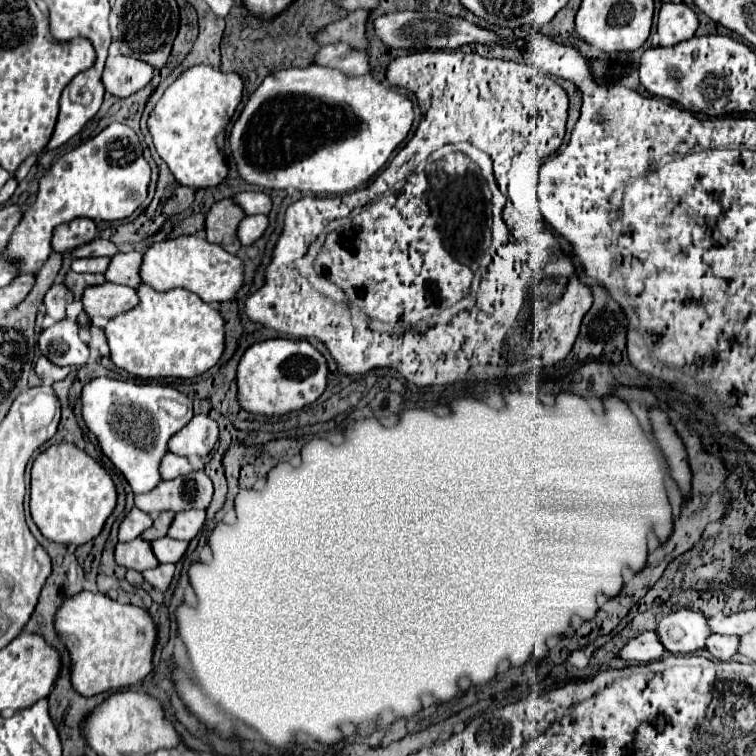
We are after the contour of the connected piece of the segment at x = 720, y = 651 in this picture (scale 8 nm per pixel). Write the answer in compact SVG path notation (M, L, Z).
M713 633L705 641L705 647L713 657L727 661L737 653L737 643L739 643L737 635L717 635L717 633Z

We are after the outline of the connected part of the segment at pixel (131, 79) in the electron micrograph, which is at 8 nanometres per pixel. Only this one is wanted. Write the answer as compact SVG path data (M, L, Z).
M109 57L103 73L103 83L115 97L129 97L143 89L155 75L155 67L133 57Z

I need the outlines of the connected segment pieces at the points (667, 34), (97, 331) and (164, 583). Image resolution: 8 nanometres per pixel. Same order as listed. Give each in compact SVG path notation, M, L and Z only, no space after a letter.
M665 3L659 11L657 33L661 37L661 45L675 45L679 41L687 41L695 35L699 27L699 19L691 7L685 3L673 5Z
M91 327L91 349L97 349L101 355L109 355L109 345L105 339L105 331L101 327Z
M161 565L157 569L151 569L151 571L145 571L143 577L147 583L151 583L155 589L159 589L161 593L165 593L173 581L173 575L175 575L175 565Z

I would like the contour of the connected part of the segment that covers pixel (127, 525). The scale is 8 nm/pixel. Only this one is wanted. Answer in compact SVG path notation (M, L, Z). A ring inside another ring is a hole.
M133 507L127 515L125 515L125 519L123 519L123 523L121 523L121 527L119 527L119 541L133 541L133 539L137 539L143 531L147 531L149 527L153 525L153 519L147 515L147 513L143 513L141 509L137 509L137 507Z

